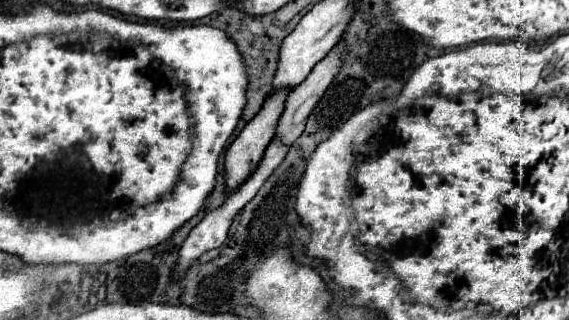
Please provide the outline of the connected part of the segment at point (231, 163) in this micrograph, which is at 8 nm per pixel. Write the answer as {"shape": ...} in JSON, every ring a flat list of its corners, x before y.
{"shape":[[282,88,282,90,276,90,272,96,268,96,264,106,260,108,260,112,244,126,244,130,236,136,236,140,228,148,228,152,226,152,226,188,228,188,228,192,234,190,240,182,244,182,246,176,250,176,254,172,254,168,258,166,258,162,262,160,266,146,272,142,272,138,276,134,276,124,284,112,288,94,290,94,290,88]]}

